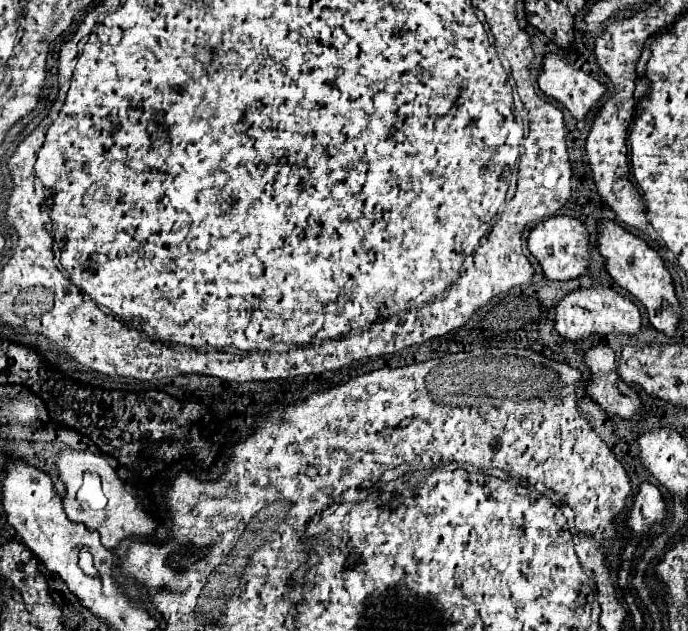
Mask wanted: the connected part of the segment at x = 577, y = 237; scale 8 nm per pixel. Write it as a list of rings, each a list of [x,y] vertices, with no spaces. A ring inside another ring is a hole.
[[[551,216],[531,228],[527,236],[529,252],[539,260],[543,276],[549,280],[573,280],[587,270],[589,264],[589,234],[585,224],[569,216]]]

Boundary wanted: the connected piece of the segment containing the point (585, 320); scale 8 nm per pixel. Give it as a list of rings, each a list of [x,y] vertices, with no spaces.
[[[583,286],[565,294],[555,306],[555,330],[569,340],[585,340],[591,338],[593,334],[609,334],[609,332],[637,334],[639,328],[641,328],[641,314],[637,304],[617,294],[613,288]]]

